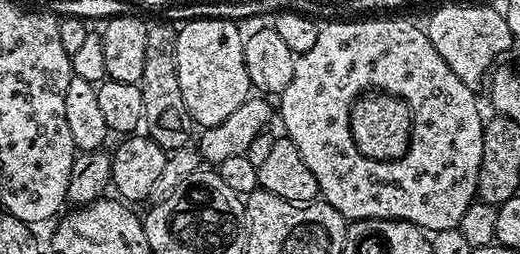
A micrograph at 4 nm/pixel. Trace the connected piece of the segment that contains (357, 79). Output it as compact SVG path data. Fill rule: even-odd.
M365 16L360 20L332 20L326 21L321 26L315 45L308 52L303 52L297 58L295 64L295 76L291 76L291 84L287 84L287 88L279 95L281 102L281 122L285 125L284 133L293 141L295 148L299 148L299 156L303 156L307 168L311 168L311 172L315 172L315 180L320 197L326 206L335 208L347 220L356 220L358 218L386 218L387 220L399 220L400 222L410 222L416 226L420 226L426 232L435 230L455 230L458 229L463 214L467 211L477 198L477 177L481 174L481 131L483 129L483 117L481 118L481 110L477 107L477 98L474 87L463 84L463 80L459 80L459 76L455 76L455 72L451 72L451 68L447 68L447 60L443 60L439 56L439 52L435 52L435 44L431 44L428 33L424 29L421 30L413 22L408 22L405 18L395 18L399 16ZM366 92L384 92L394 94L397 98L401 98L405 105L409 108L409 115L413 118L413 131L409 133L409 150L402 158L392 158L390 162L380 162L374 158L363 156L357 151L357 145L353 142L353 137L349 133L348 119L349 110L354 102ZM317 114L329 118L332 114L338 114L341 122L325 122L321 126L321 130L325 134L313 134L313 121L316 120Z

